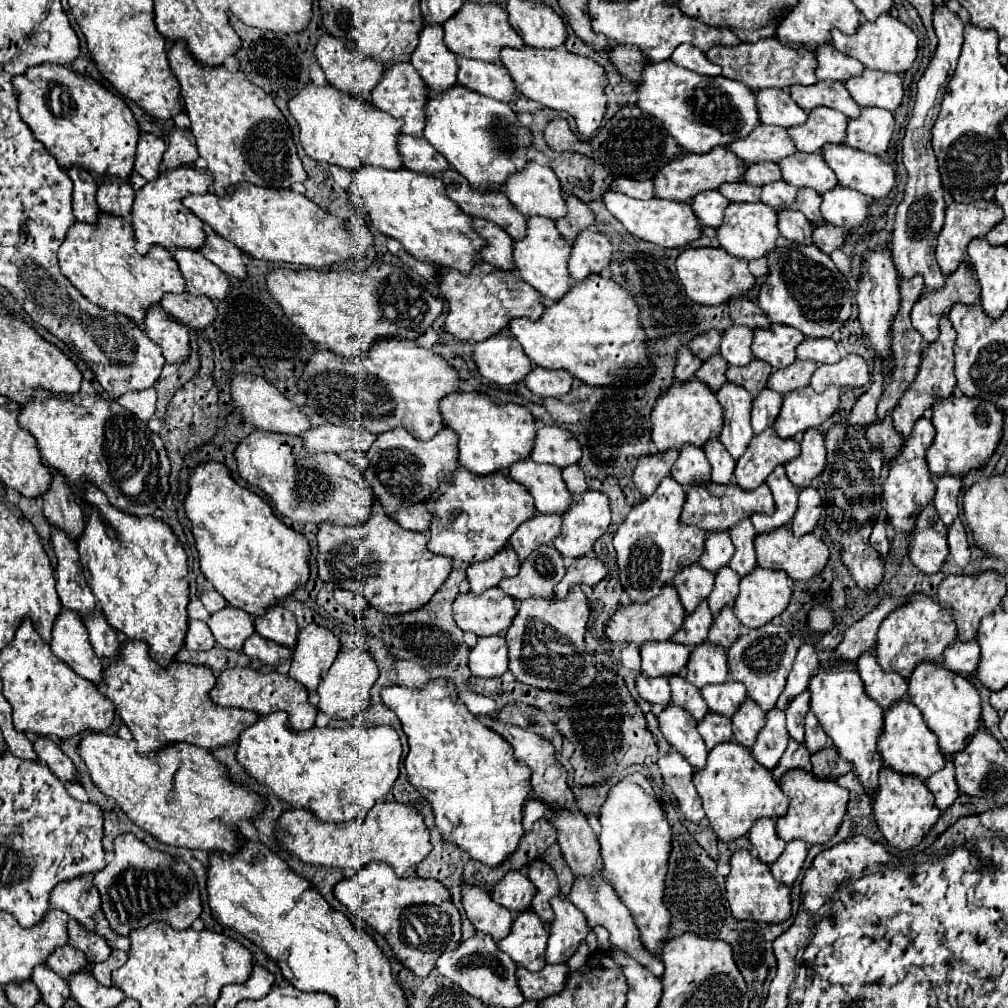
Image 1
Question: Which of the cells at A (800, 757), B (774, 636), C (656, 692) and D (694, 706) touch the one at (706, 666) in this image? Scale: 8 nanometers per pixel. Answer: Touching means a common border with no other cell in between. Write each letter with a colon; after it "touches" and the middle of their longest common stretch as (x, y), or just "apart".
A: apart
B: touches (727, 664)
C: apart
D: touches (691, 681)

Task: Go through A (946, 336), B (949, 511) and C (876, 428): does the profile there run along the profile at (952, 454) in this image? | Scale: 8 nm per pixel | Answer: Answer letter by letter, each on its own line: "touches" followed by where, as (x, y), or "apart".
A: touches (939, 397)
B: touches (947, 473)
C: apart

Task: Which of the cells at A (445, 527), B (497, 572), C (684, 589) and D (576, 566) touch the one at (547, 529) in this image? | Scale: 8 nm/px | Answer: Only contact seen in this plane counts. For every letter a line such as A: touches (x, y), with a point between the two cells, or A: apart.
A: touches (518, 525)
B: touches (514, 551)
C: apart
D: apart

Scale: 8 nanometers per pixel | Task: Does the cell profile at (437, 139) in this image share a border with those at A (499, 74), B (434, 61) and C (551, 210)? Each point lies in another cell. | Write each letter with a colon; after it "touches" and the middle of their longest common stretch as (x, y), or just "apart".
A: touches (481, 93)
B: touches (444, 89)
C: touches (513, 171)

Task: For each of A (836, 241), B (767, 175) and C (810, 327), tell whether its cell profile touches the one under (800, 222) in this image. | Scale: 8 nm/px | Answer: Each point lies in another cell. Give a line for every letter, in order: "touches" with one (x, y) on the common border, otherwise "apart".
A: touches (811, 233)
B: apart
C: touches (797, 241)

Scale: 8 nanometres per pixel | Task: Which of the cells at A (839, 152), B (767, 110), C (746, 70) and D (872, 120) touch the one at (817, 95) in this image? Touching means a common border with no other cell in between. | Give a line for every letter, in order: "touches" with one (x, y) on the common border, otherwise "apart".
A: apart
B: touches (795, 101)
C: touches (801, 84)
D: touches (857, 115)

